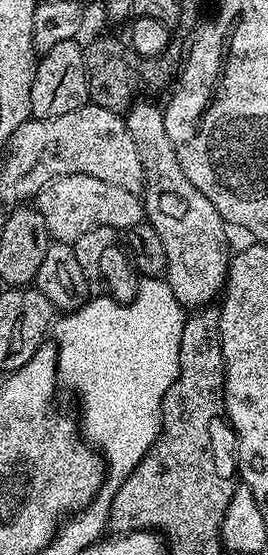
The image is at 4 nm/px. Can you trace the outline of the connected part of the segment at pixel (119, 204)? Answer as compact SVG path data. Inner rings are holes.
M70 175L60 178L59 181L53 181L51 185L45 185L44 190L36 194L34 205L40 210L42 219L46 219L49 238L52 241L65 243L77 241L79 237L86 235L86 231L99 225L117 231L129 231L145 220L144 206L137 194L126 191L122 187L114 187L114 183L102 183L102 179L94 179L90 175Z

